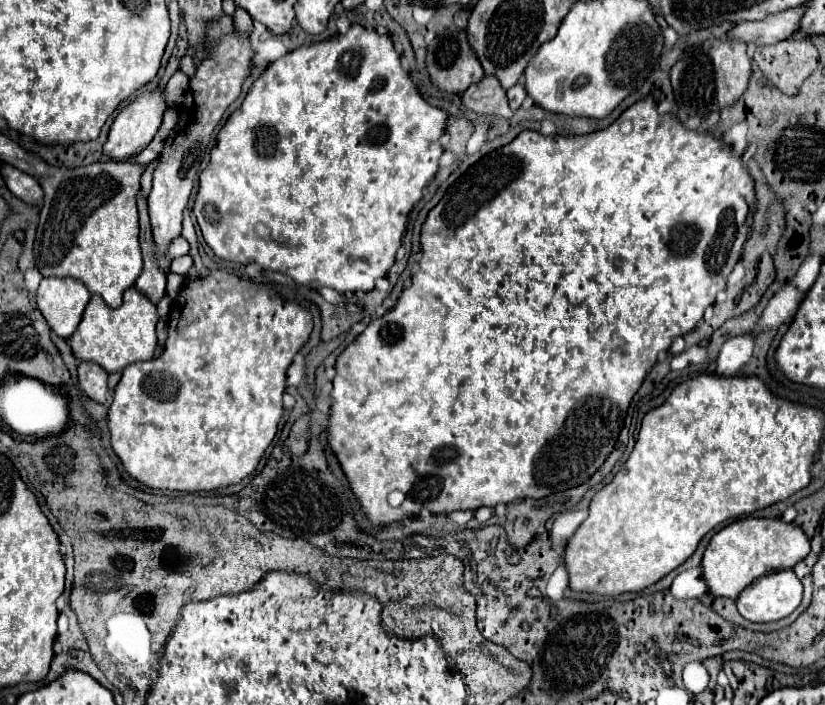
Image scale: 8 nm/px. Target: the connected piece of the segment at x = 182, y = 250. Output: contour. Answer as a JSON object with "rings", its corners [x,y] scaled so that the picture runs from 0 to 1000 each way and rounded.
{"rings":[[[221,333],[213,336],[213,339],[206,345],[206,350],[204,350],[206,367],[213,367],[213,365],[218,365],[218,362],[228,362],[228,356],[230,356],[230,345],[228,345]]]}

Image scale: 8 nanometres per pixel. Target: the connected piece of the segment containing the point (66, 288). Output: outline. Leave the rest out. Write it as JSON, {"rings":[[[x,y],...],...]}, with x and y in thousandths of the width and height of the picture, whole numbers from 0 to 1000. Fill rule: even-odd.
{"rings":[[[85,393],[51,396],[44,413],[44,433],[48,444],[58,455],[61,467],[75,481],[82,481],[92,470],[107,424],[109,413]]]}

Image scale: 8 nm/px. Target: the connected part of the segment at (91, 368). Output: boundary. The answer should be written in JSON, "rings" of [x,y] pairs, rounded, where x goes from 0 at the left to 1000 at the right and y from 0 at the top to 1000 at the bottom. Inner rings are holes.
{"rings":[[[119,515],[95,518],[95,546],[116,572],[128,572],[128,535],[131,529]]]}

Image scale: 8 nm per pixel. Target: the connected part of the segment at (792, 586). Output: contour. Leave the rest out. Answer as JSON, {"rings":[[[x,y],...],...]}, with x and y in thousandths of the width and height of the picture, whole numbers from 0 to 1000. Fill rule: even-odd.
{"rings":[[[941,810],[912,824],[892,850],[902,878],[933,884],[955,875],[972,852],[972,827],[962,810]]]}

